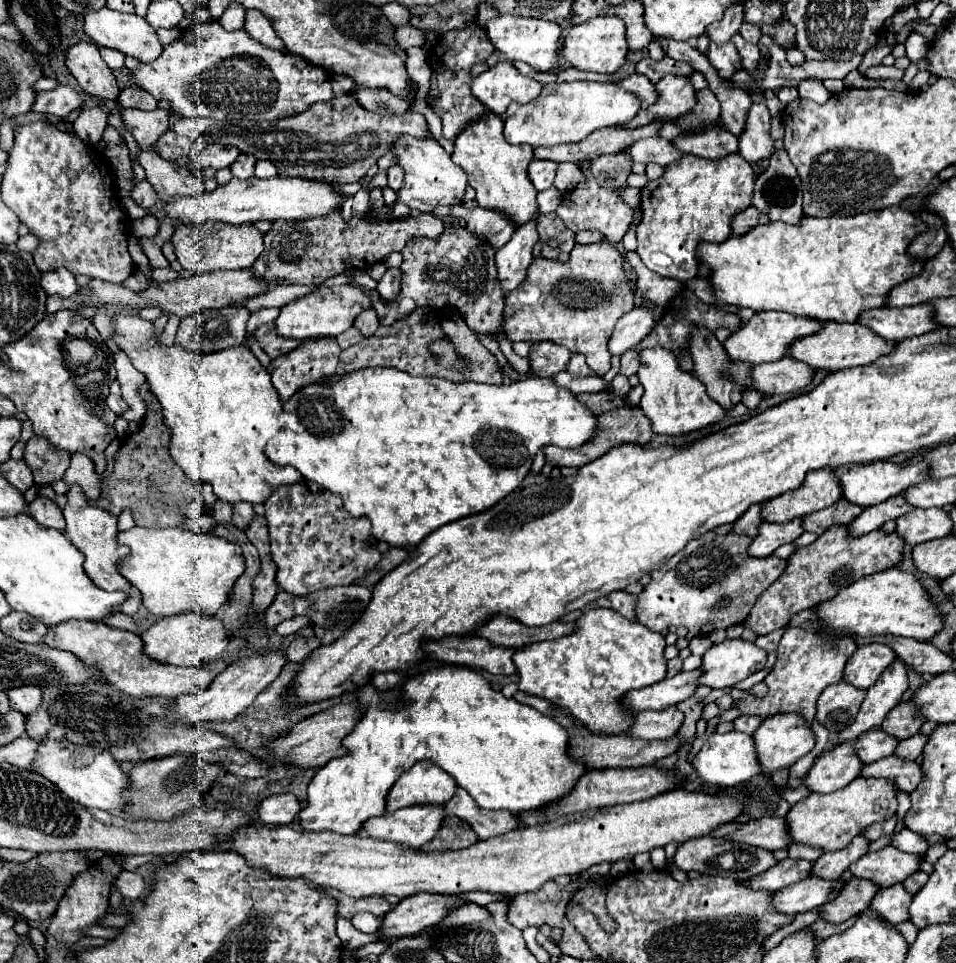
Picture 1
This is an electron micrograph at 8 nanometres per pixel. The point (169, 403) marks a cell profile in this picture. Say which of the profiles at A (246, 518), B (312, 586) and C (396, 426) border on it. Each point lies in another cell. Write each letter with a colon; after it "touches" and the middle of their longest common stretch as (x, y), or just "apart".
A: touches (243, 502)
B: touches (281, 487)
C: touches (272, 439)

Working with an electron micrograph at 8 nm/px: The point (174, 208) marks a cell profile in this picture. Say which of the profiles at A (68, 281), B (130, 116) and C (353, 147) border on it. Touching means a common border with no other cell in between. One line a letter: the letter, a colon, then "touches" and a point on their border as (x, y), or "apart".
A: apart
B: apart
C: touches (305, 176)

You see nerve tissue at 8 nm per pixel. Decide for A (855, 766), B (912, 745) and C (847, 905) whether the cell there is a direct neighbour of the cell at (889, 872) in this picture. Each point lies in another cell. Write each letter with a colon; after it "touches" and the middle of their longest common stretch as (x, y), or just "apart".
A: apart
B: apart
C: touches (866, 879)

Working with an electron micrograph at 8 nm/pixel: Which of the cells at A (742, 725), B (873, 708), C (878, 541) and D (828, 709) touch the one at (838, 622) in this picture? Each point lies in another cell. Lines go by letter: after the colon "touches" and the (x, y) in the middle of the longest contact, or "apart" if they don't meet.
A: apart
B: apart
C: touches (852, 583)
D: apart

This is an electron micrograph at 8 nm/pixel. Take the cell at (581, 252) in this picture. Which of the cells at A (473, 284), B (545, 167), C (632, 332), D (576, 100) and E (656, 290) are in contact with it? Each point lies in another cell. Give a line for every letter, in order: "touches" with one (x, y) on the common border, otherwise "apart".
A: touches (503, 314)
B: apart
C: touches (614, 328)
D: apart
E: touches (633, 293)

